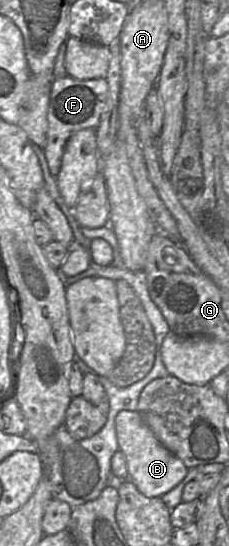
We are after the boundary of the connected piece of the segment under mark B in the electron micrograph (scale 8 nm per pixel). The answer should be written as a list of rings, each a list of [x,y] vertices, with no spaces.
[[[122,410],[116,417],[119,449],[125,455],[129,479],[148,498],[161,497],[178,485],[188,473],[185,464],[164,447],[139,412]]]

